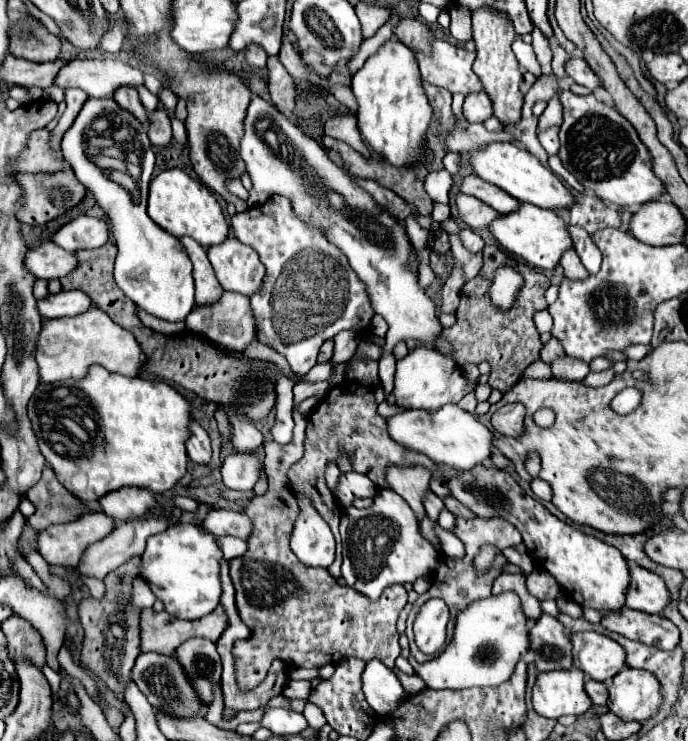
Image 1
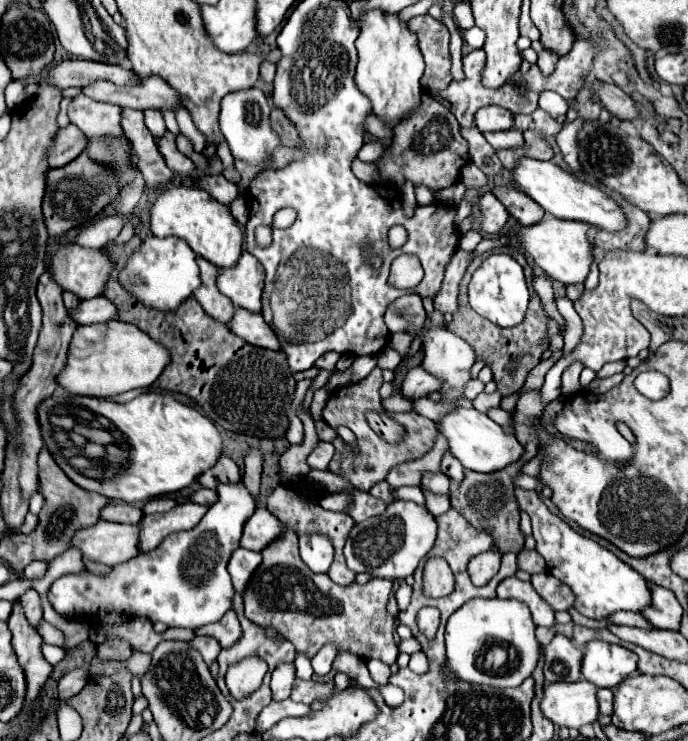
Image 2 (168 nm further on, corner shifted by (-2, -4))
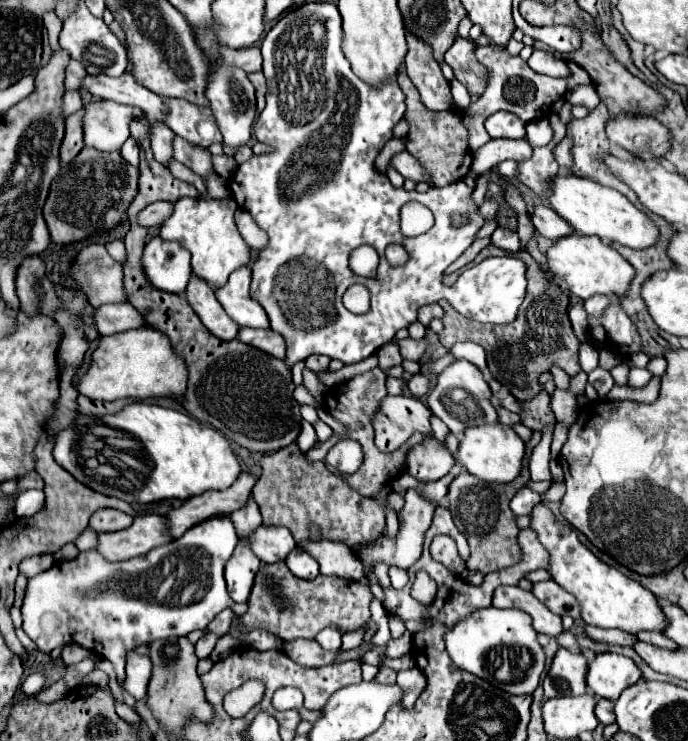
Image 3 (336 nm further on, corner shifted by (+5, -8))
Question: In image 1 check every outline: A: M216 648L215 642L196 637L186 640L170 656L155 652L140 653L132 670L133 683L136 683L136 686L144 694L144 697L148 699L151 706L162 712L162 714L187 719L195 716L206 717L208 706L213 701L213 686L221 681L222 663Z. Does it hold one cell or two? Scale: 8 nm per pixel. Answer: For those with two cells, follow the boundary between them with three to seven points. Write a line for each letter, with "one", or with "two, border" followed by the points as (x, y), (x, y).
A: two, border (174, 654), (174, 658), (182, 666), (197, 695), (208, 705)

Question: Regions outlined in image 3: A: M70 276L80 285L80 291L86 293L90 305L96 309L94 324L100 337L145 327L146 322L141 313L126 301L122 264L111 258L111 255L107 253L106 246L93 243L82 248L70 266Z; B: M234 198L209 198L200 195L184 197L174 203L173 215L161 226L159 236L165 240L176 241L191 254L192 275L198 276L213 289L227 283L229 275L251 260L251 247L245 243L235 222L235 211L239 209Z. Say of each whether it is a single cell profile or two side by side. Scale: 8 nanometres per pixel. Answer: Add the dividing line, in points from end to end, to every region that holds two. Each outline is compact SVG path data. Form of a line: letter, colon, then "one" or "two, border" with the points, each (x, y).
A: two, border (125, 301), (107, 303), (100, 305), (96, 309)
B: one

